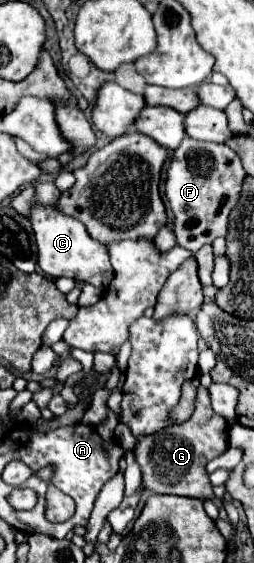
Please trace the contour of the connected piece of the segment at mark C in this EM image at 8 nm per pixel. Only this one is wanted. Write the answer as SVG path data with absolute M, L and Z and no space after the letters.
M39 181L33 187L37 191L37 201L29 219L39 247L39 267L45 271L45 275L53 279L71 277L81 283L91 283L99 289L109 287L109 281L113 279L113 267L109 263L107 245L91 239L81 221L75 221L55 209L55 201L59 199L61 191L53 183Z

